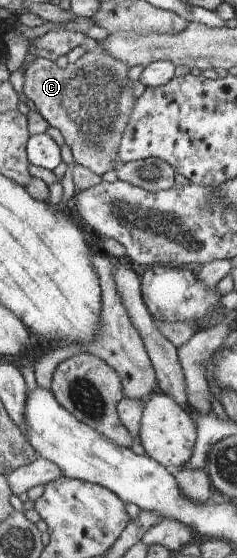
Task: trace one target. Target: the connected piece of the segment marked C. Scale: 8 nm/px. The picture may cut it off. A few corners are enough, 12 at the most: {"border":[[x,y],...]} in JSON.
{"border":[[35,58],[22,92],[98,176],[123,165],[131,65]]}

